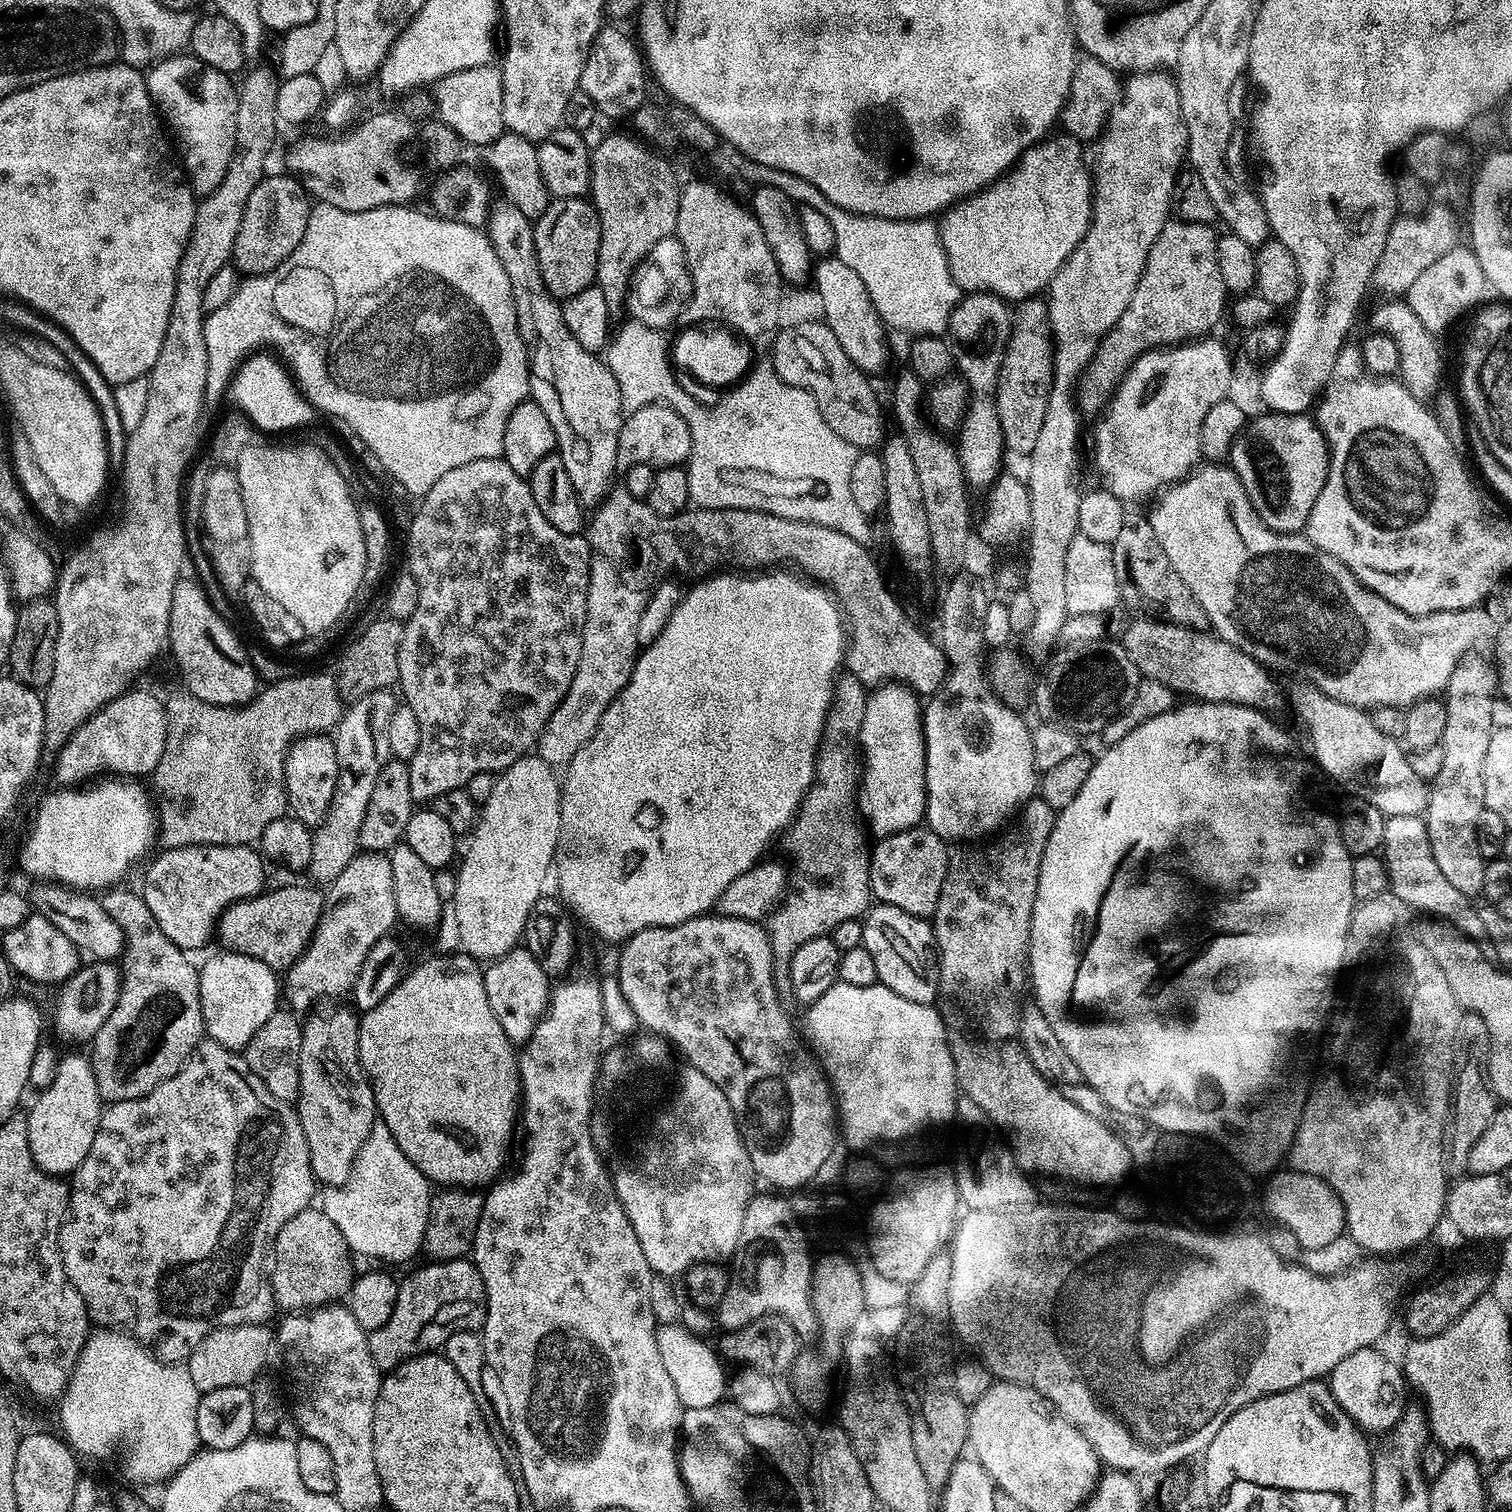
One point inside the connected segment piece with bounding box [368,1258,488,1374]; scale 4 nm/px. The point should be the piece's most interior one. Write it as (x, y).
(447, 1296)

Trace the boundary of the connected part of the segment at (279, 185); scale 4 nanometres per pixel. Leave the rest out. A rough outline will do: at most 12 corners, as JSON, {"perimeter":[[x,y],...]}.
{"perimeter":[[265,175],[232,251],[265,276],[302,242],[310,207],[297,177]]}

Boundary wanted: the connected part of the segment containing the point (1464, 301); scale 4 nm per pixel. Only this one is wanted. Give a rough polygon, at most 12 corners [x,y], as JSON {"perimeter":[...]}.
{"perimeter":[[1471,247],[1426,266],[1406,293],[1440,334],[1489,291]]}

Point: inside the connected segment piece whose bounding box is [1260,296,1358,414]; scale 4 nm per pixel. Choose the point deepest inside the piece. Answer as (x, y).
(1296, 378)

